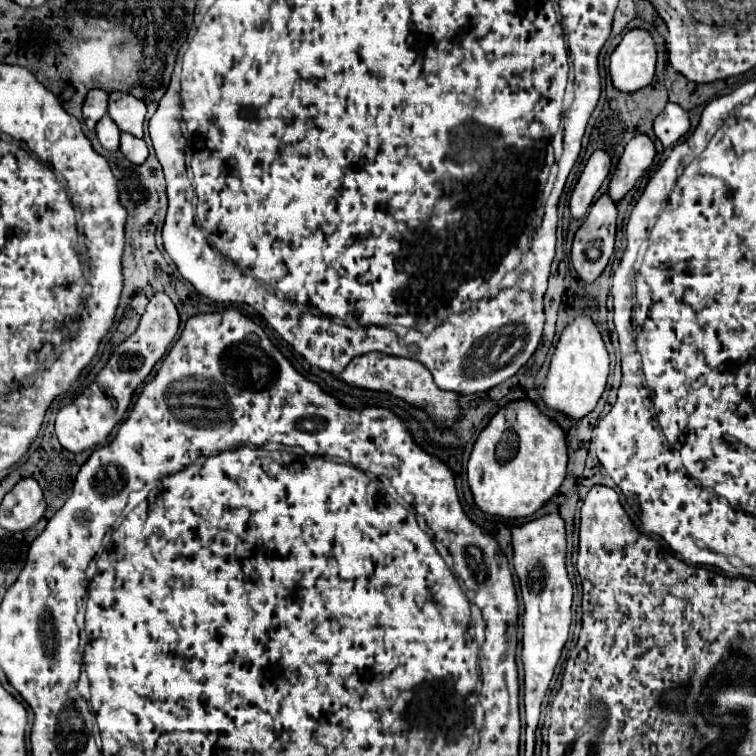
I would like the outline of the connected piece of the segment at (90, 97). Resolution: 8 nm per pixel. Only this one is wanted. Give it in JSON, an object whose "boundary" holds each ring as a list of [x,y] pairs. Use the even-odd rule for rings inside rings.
{"boundary":[[[91,90],[87,94],[87,100],[83,104],[83,120],[89,130],[95,128],[95,124],[107,114],[109,94],[105,90]]]}

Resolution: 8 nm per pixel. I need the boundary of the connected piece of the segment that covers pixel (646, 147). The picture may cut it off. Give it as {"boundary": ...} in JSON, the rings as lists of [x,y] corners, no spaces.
{"boundary":[[[639,134],[635,136],[627,146],[623,156],[619,158],[617,170],[611,176],[607,194],[613,198],[613,202],[619,202],[633,186],[635,182],[649,170],[655,158],[655,144],[649,136]]]}

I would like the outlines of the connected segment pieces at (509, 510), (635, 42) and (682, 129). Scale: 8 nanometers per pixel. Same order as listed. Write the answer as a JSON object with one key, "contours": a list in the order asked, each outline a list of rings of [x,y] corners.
{"contours":[[[[519,400],[501,408],[479,434],[467,464],[467,482],[481,512],[519,520],[535,514],[549,502],[565,480],[565,468],[565,432],[551,418],[543,416],[537,404]]],[[[629,30],[611,54],[609,74],[613,86],[623,94],[633,94],[651,84],[655,76],[657,50],[647,30]]],[[[669,102],[665,110],[655,118],[653,132],[665,148],[673,146],[689,132],[689,114],[679,104]]]]}

